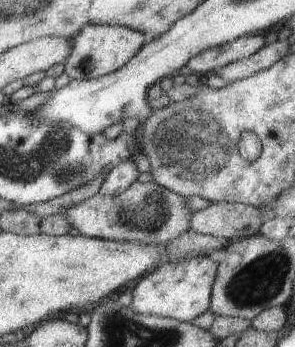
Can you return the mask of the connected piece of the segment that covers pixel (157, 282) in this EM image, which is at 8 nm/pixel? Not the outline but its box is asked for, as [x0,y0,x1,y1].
[131,255,217,323]

